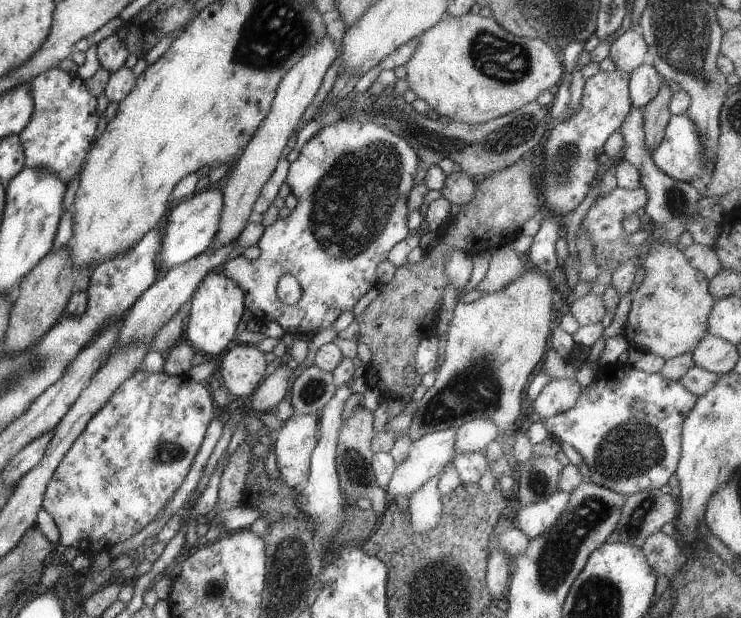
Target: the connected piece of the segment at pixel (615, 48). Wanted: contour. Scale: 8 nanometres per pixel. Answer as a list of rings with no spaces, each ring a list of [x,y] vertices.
[[[624,27],[611,40],[608,56],[616,68],[630,73],[647,61],[646,43],[637,28]]]

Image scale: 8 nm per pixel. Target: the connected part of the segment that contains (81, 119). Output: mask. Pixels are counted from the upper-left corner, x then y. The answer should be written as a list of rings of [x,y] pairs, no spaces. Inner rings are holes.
[[[58,67],[48,68],[34,76],[29,81],[33,112],[18,134],[24,166],[44,168],[49,174],[55,174],[65,187],[82,168],[98,120],[95,95],[85,88],[83,82],[77,74],[72,76]]]

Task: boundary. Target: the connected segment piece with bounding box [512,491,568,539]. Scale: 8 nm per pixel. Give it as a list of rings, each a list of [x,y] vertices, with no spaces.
[[[557,491],[539,503],[521,505],[512,525],[521,530],[529,539],[542,534],[555,523],[559,512],[565,507],[568,494]]]

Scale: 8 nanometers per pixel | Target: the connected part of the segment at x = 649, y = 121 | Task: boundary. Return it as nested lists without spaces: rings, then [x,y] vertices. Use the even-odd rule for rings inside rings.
[[[662,80],[657,95],[642,107],[644,148],[649,156],[662,142],[668,119],[671,116],[668,112],[668,101],[672,91],[667,88],[666,83],[667,81]]]

